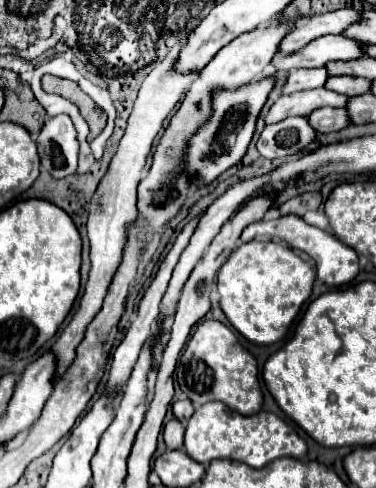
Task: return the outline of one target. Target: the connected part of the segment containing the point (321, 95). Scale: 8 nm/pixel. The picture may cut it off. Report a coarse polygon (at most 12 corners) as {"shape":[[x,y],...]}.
{"shape":[[325,90],[281,96],[265,124],[307,116],[317,108],[343,108],[347,96]]}

